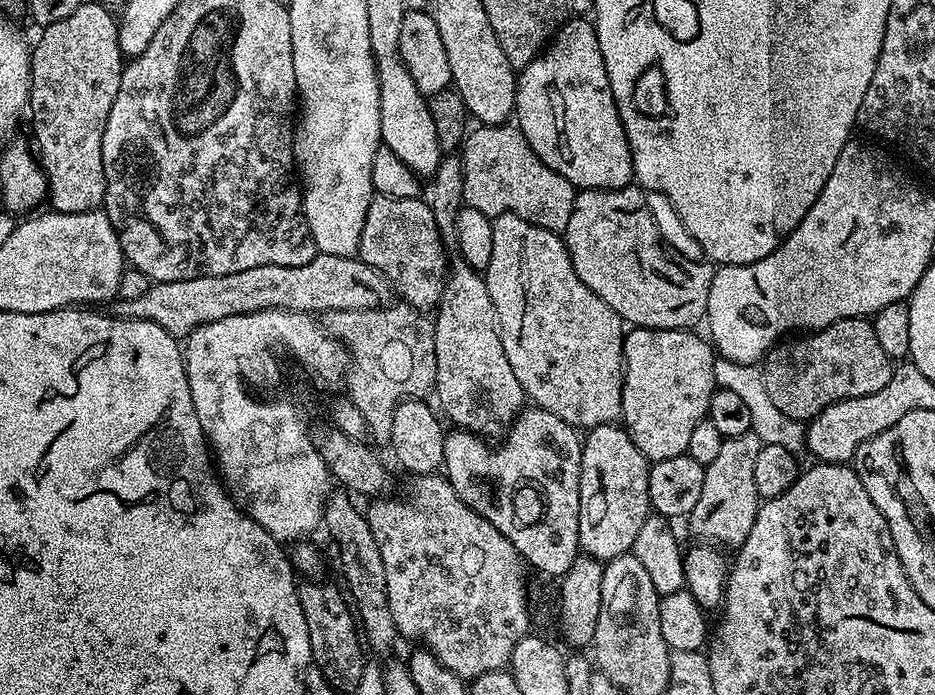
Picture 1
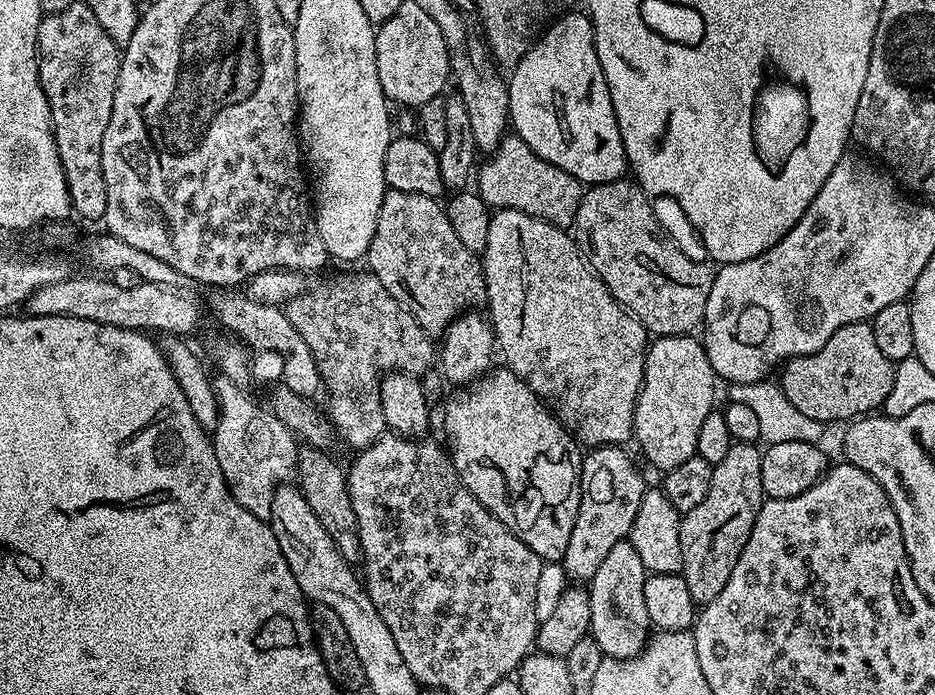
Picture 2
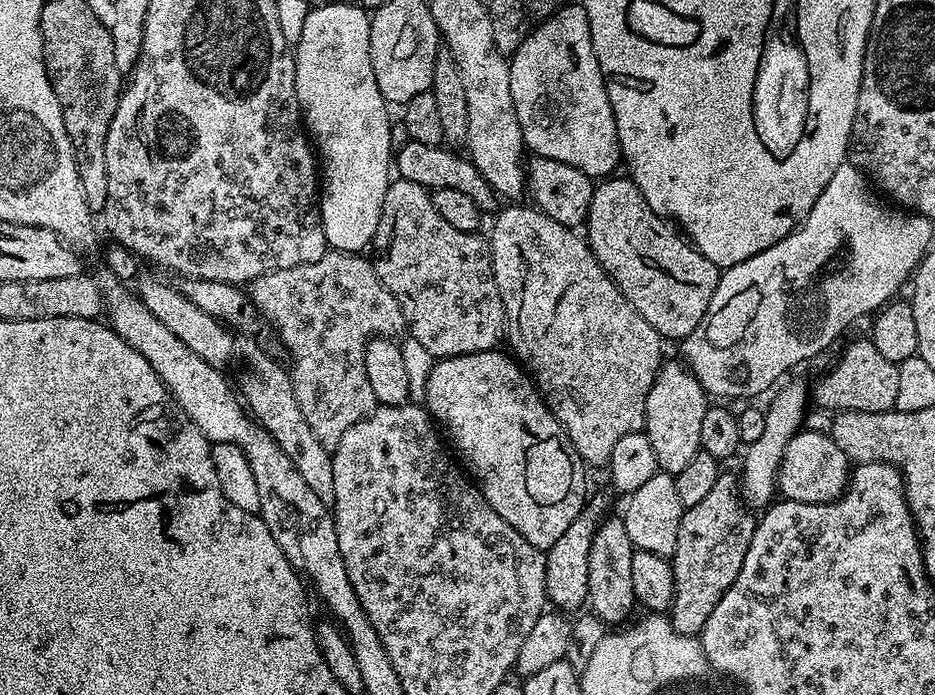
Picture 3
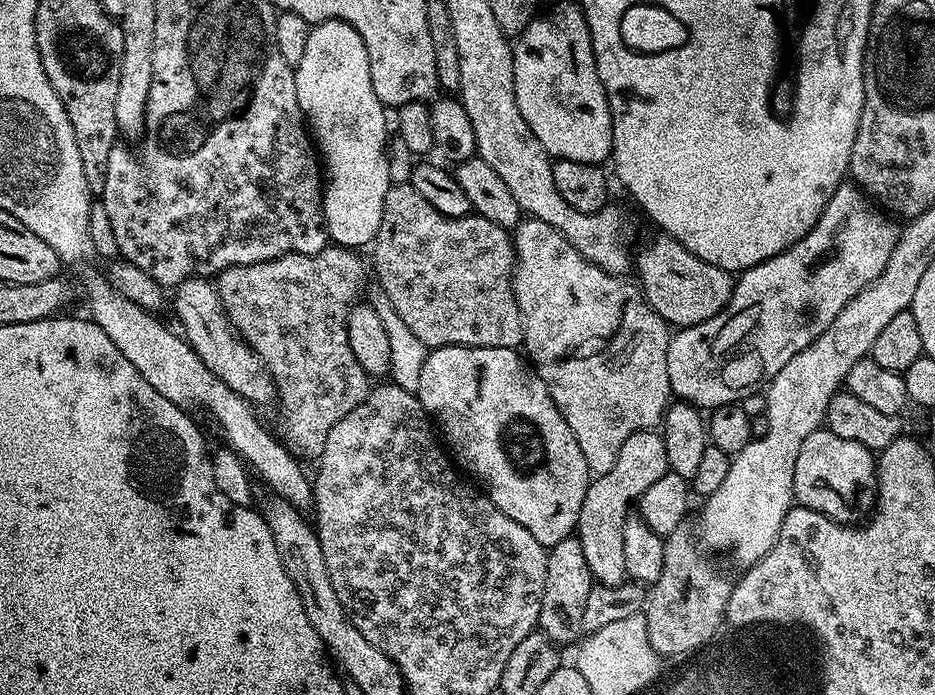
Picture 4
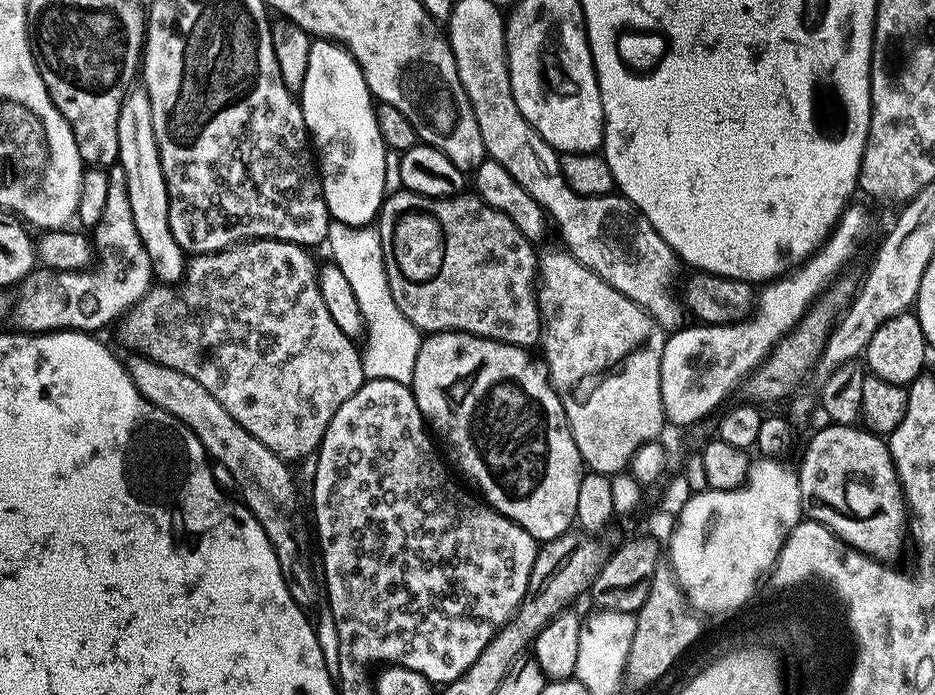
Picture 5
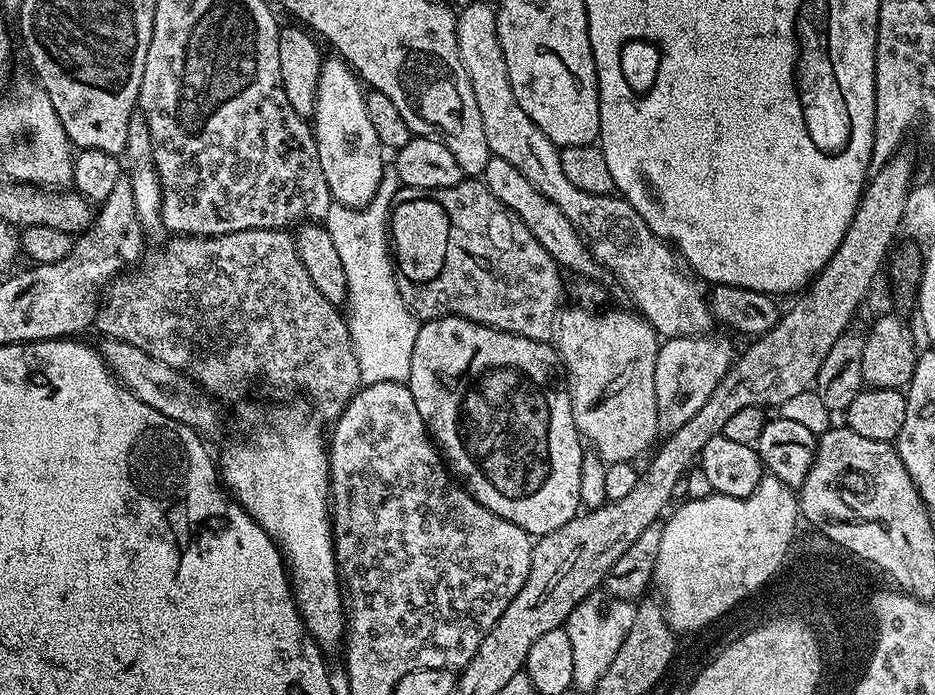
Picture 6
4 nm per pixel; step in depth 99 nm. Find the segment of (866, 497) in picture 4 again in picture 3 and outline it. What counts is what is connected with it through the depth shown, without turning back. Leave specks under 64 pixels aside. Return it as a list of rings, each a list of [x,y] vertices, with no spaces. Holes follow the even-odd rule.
[[[801,430],[794,438],[790,438],[790,442],[782,454],[782,462],[776,475],[776,486],[783,499],[807,504],[829,504],[830,501],[839,500],[844,495],[849,483],[850,461],[846,454],[842,454],[842,450],[838,450],[838,446],[829,433]]]

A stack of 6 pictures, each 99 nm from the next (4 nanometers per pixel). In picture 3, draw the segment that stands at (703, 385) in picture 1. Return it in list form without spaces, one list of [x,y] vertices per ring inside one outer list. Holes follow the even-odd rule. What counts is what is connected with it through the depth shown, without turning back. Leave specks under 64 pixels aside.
[[[665,363],[656,373],[656,380],[646,400],[642,431],[650,438],[650,446],[654,446],[654,458],[659,471],[676,477],[688,465],[690,458],[702,451],[702,417],[709,407],[710,400],[704,387],[683,363]]]

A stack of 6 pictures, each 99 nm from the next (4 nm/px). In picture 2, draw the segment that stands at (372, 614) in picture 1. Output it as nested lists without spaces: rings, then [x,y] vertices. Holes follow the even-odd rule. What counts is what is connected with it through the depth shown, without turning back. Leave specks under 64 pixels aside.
[[[304,446],[299,449],[296,458],[296,471],[298,487],[303,492],[306,502],[310,502],[310,510],[314,510],[314,514],[318,514],[318,522],[322,522],[322,526],[326,526],[326,530],[330,534],[330,538],[334,538],[334,546],[338,546],[342,558],[349,562],[359,561],[362,553],[360,540],[356,537],[356,515],[354,506],[350,502],[345,469],[343,467],[340,469],[339,462],[330,457],[327,451]]]

